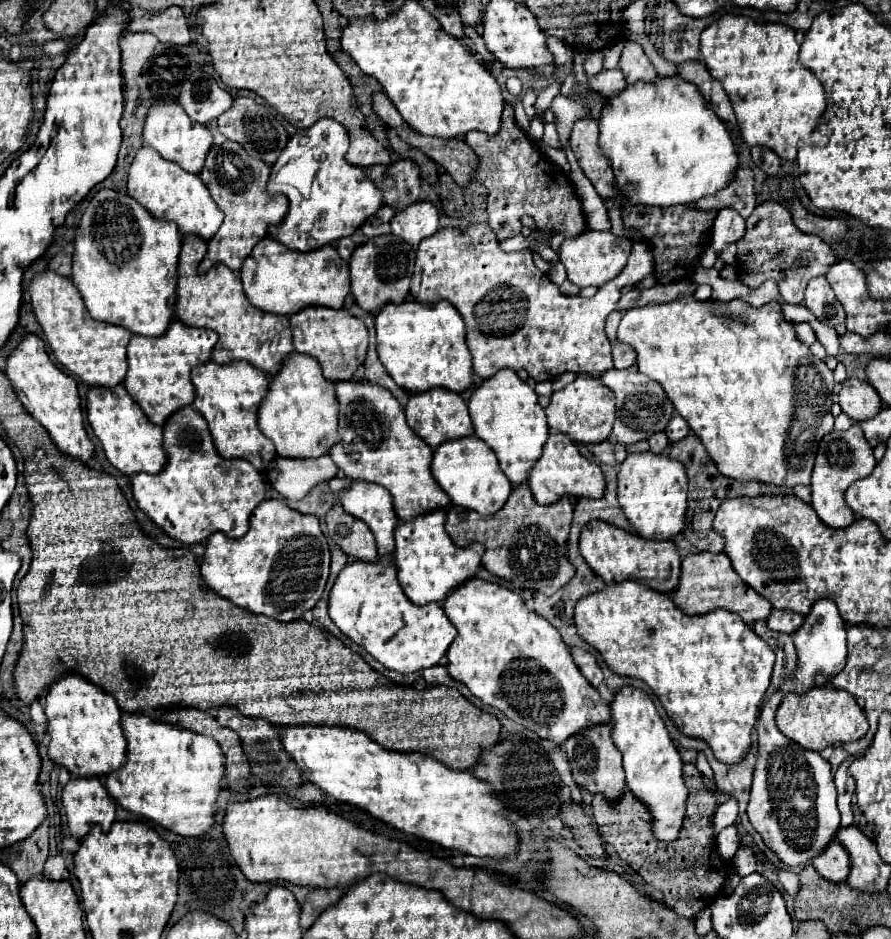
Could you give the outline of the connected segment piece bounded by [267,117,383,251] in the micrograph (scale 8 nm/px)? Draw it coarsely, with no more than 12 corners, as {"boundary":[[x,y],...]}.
{"boundary":[[319,119],[267,185],[289,199],[269,235],[313,251],[351,235],[383,205],[345,161],[349,133]]}

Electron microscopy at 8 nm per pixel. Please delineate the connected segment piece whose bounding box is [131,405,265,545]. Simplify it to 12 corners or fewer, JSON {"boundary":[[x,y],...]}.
{"boundary":[[201,413],[163,425],[165,467],[133,473],[139,509],[169,537],[239,539],[261,473],[217,453]]}

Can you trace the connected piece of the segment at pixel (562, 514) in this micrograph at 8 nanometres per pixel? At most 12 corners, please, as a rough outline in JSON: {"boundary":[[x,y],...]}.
{"boundary":[[513,487],[485,521],[451,507],[459,547],[519,589],[555,593],[573,577],[573,499],[539,505]]}

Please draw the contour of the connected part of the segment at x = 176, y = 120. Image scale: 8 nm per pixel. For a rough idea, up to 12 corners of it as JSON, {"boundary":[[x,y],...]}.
{"boundary":[[177,103],[149,109],[143,143],[189,173],[213,145]]}

